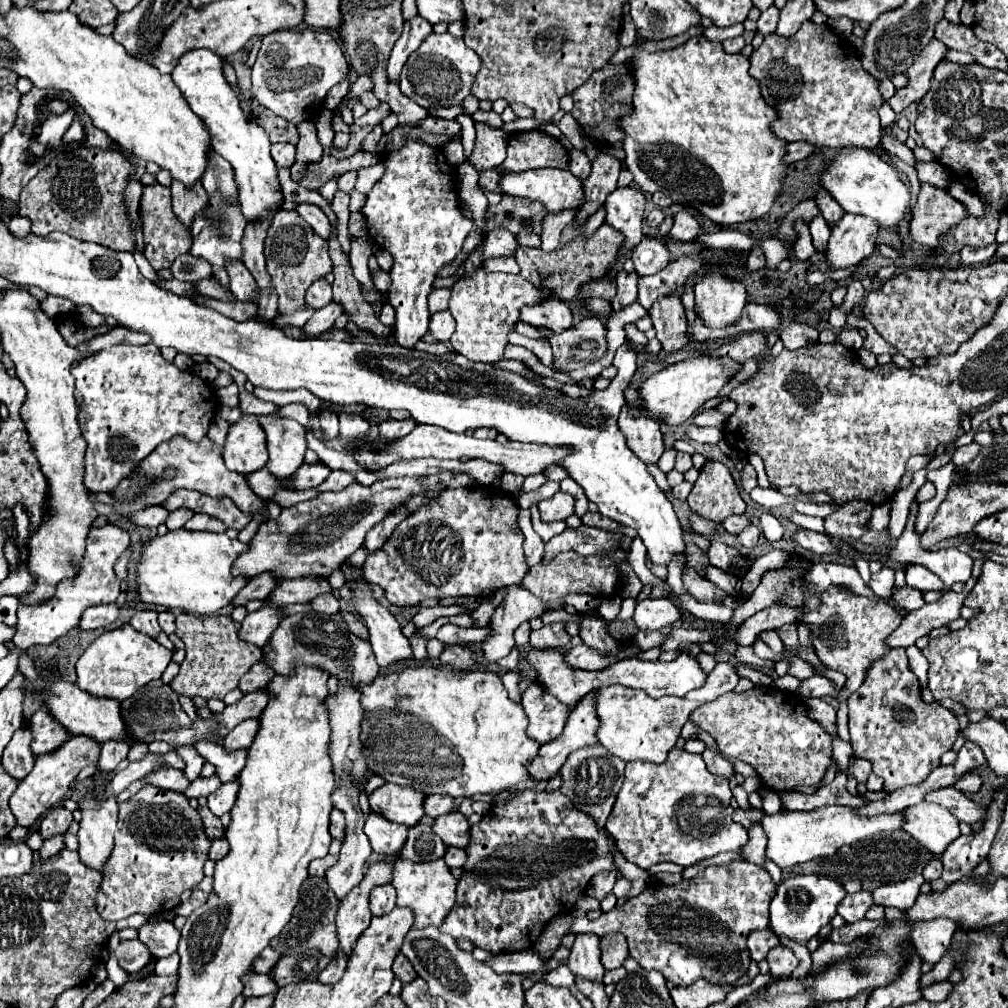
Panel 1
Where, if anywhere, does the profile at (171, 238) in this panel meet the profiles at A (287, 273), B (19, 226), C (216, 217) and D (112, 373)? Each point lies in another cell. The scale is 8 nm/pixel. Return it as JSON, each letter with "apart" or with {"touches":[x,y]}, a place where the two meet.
{"A":"apart","B":"apart","C":{"touches":[191,238]},"D":"apart"}

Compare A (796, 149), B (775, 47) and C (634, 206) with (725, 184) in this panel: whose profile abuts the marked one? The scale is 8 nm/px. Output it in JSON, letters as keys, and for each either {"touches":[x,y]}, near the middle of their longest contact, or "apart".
{"A":{"touches":[784,156]},"B":{"touches":[768,104]},"C":{"touches":[643,191]}}

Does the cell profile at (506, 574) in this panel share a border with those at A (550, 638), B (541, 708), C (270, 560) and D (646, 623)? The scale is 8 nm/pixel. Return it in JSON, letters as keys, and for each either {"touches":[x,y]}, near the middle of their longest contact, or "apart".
{"A":"apart","B":"apart","C":{"touches":[426,502]},"D":"apart"}

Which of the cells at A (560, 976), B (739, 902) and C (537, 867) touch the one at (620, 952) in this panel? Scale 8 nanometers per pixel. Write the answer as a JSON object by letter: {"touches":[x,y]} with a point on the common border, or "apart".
{"A":"apart","B":{"touches":[621,934]},"C":"apart"}

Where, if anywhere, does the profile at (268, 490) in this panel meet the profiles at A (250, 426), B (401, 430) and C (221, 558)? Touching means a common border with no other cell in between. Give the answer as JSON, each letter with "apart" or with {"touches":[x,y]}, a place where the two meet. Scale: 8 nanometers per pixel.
{"A":{"touches":[256,470]},"B":"apart","C":"apart"}

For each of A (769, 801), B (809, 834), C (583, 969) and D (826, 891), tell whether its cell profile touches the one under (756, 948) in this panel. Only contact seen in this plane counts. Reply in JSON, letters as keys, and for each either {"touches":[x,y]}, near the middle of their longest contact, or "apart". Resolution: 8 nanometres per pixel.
{"A":"apart","B":"apart","C":"apart","D":{"touches":[773,931]}}

